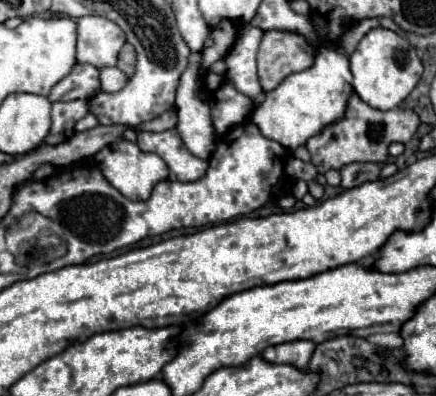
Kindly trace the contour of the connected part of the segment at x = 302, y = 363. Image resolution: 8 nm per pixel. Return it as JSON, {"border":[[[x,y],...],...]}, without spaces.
{"border":[[[291,341],[291,343],[281,343],[267,347],[261,357],[267,363],[275,365],[293,365],[297,369],[305,369],[309,365],[309,359],[313,355],[313,341]]]}

